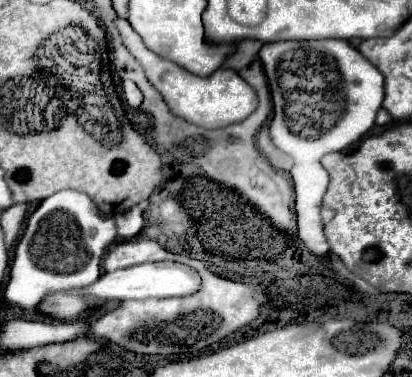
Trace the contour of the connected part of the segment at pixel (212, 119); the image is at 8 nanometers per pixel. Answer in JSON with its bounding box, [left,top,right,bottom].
[115,18,257,128]

